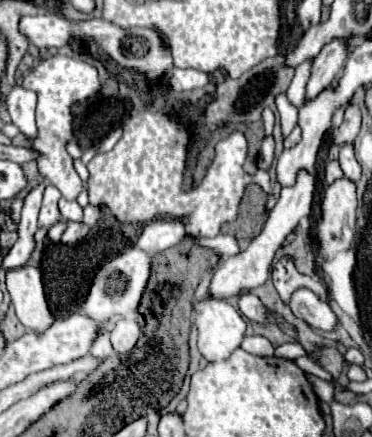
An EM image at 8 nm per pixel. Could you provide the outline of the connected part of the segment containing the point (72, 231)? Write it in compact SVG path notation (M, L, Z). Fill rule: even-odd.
M68 222L68 228L66 228L64 236L62 236L62 242L64 244L76 244L88 234L88 230L90 228L86 224L82 224L82 222Z

